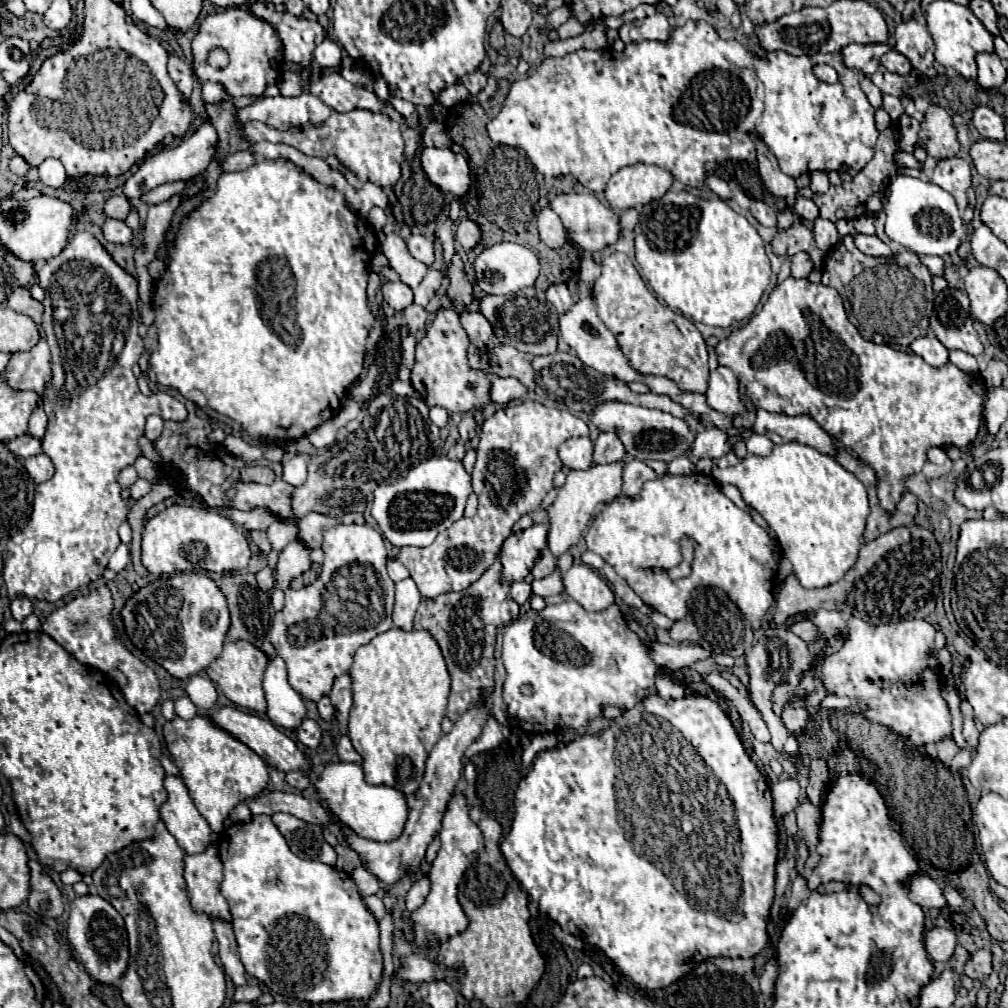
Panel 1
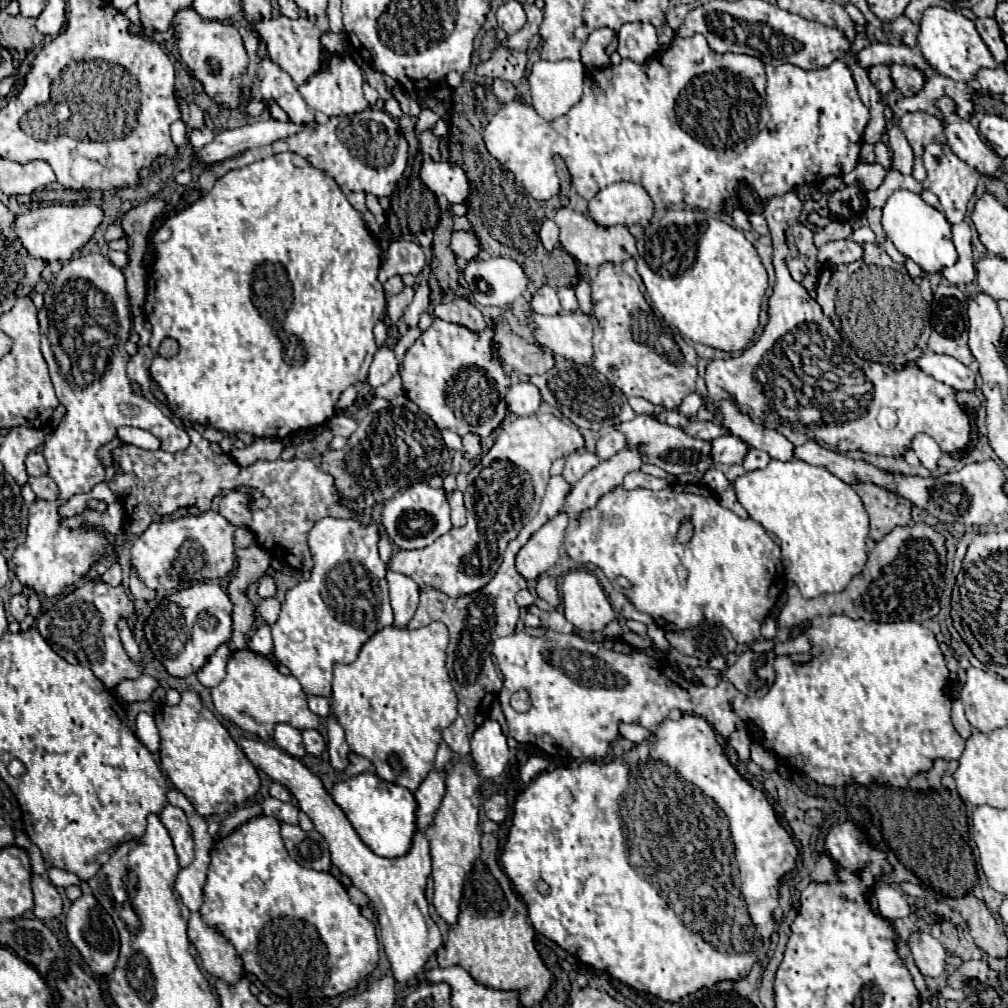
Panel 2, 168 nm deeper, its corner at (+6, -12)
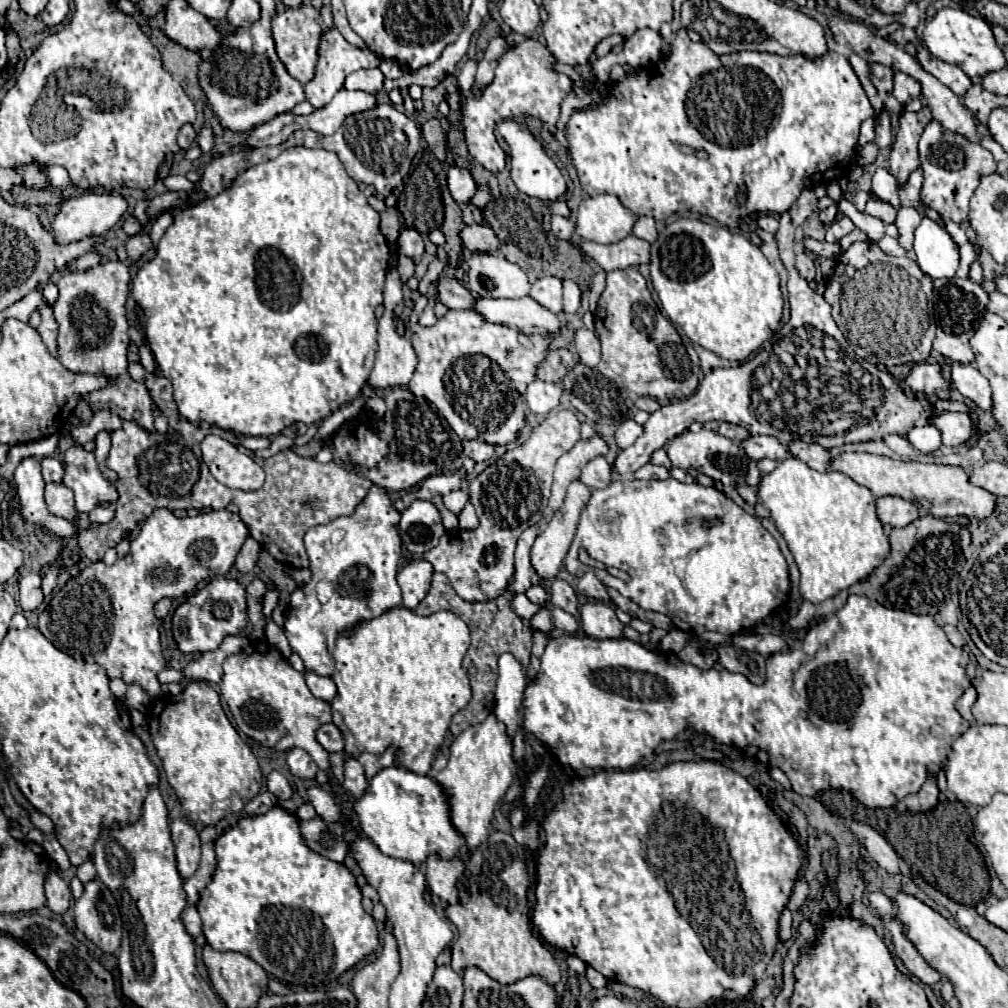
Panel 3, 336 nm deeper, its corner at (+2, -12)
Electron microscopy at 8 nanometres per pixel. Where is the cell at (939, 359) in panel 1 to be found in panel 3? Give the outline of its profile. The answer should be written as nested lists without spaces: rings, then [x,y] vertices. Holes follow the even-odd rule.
[[[952,362],[950,364],[950,378],[952,386],[964,396],[970,398],[974,404],[978,404],[982,410],[992,410],[992,400],[990,400],[990,384],[986,378],[978,372],[978,368],[970,364],[960,364]]]

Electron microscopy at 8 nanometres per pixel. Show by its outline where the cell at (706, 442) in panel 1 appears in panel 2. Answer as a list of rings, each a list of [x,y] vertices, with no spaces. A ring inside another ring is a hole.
[[[726,434],[712,442],[712,458],[716,464],[722,464],[722,466],[742,464],[746,454],[748,454],[748,444],[738,436]]]

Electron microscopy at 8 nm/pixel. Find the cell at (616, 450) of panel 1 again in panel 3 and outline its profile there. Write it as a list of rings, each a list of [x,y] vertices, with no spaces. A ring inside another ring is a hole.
[[[626,420],[624,424],[618,426],[618,430],[616,430],[616,434],[614,434],[614,438],[616,438],[616,446],[618,446],[620,450],[628,448],[640,434],[642,434],[642,426],[636,424],[634,420]]]

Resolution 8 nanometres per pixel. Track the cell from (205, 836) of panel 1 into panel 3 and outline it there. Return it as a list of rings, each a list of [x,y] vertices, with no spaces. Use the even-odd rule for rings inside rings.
[[[172,820],[172,840],[182,878],[190,878],[200,864],[200,836],[188,820]]]

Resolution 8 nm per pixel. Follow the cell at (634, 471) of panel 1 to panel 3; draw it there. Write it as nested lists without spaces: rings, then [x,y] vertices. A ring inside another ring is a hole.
[[[646,464],[646,466],[638,468],[632,478],[636,478],[636,480],[666,480],[668,476],[670,476],[670,472],[666,468],[654,466],[654,464]]]

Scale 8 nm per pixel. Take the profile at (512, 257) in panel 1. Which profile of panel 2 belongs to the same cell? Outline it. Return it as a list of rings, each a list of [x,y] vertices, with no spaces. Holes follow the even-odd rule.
[[[508,258],[470,260],[464,268],[468,292],[482,306],[514,304],[526,290],[526,274],[518,262]]]

